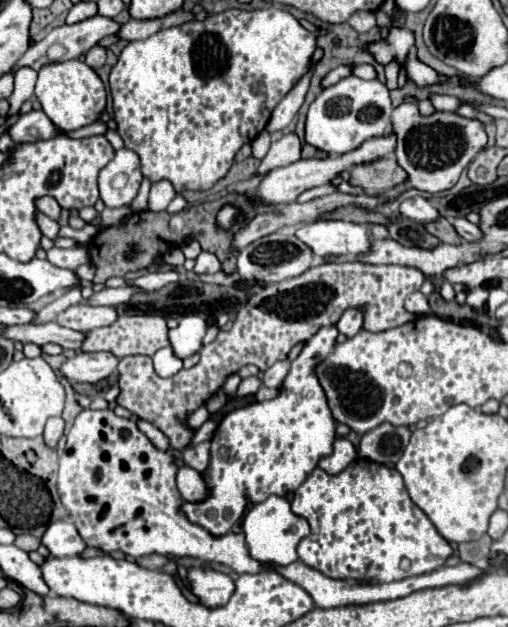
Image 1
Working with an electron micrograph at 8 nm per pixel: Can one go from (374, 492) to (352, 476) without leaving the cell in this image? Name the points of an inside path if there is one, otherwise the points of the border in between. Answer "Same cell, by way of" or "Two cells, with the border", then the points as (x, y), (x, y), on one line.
Same cell, by way of (367, 478)

